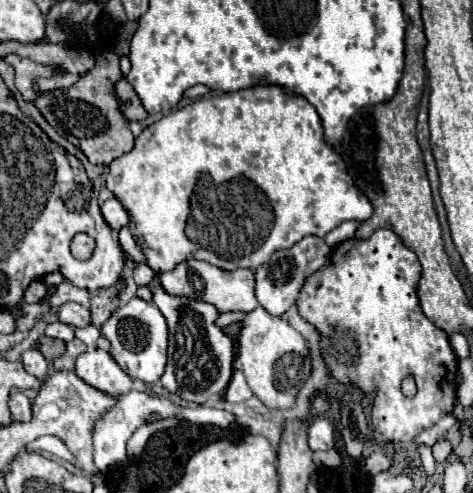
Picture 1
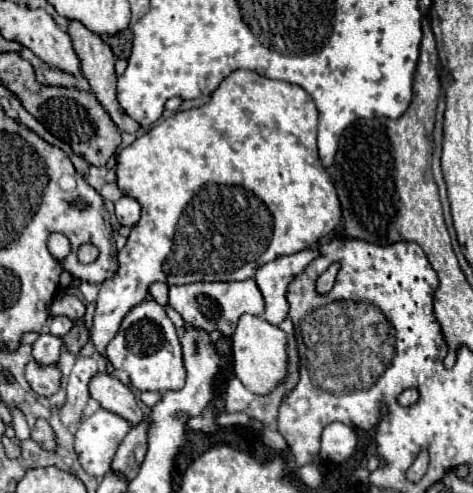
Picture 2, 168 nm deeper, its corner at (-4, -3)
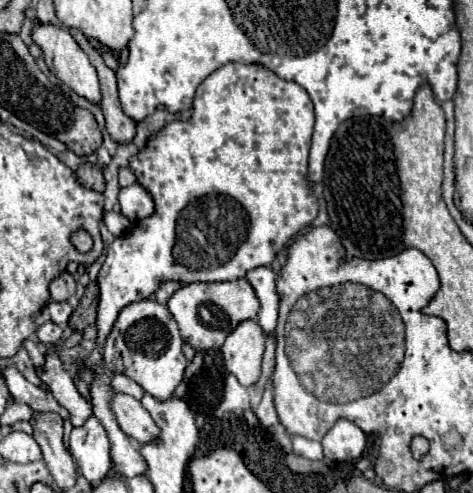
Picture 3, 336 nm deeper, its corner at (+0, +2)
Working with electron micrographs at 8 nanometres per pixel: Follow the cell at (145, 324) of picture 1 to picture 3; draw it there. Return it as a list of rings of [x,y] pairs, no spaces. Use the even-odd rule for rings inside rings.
[[[142,300],[128,304],[120,314],[116,324],[112,326],[106,346],[104,346],[104,364],[114,374],[126,374],[134,382],[138,382],[144,392],[154,396],[156,400],[168,400],[176,386],[184,378],[184,370],[188,366],[182,352],[182,336],[176,320],[166,306],[156,300]]]

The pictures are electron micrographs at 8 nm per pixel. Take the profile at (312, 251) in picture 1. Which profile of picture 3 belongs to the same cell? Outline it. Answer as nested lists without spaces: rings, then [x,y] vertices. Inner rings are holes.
[[[270,266],[254,268],[246,274],[246,280],[254,288],[262,310],[258,314],[258,324],[262,326],[266,336],[274,334],[276,318],[278,318],[278,292],[276,292],[276,272]]]

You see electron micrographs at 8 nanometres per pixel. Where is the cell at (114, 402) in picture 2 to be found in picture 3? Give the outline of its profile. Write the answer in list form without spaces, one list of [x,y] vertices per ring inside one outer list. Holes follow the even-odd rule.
[[[116,394],[112,398],[112,410],[118,418],[120,428],[130,438],[134,438],[140,444],[158,442],[160,428],[156,426],[152,416],[144,410],[144,406],[136,398],[126,396],[126,394]]]

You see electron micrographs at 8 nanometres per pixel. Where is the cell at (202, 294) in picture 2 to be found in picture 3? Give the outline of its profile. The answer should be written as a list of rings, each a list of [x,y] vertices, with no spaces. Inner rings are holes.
[[[238,278],[230,282],[186,284],[168,300],[168,310],[178,322],[184,342],[190,344],[196,352],[206,354],[208,350],[218,350],[224,344],[226,336],[240,322],[254,320],[260,310],[260,302],[256,300],[256,294],[252,292],[252,286],[248,284],[248,280]]]

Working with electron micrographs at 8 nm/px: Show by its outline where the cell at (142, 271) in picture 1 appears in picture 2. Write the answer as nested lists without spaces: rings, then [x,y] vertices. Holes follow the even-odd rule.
[[[160,281],[158,283],[152,283],[148,291],[150,291],[150,295],[154,297],[156,303],[160,303],[160,305],[166,305],[168,303],[168,285],[166,283],[160,283]]]

